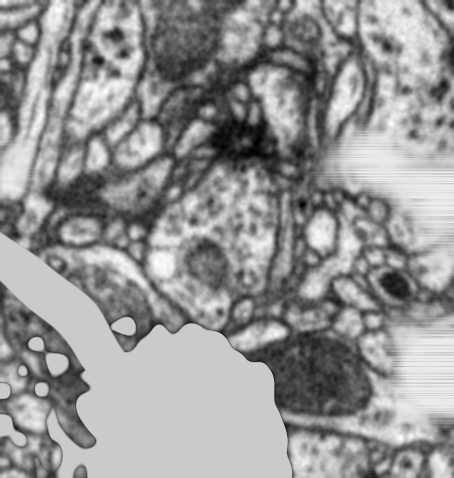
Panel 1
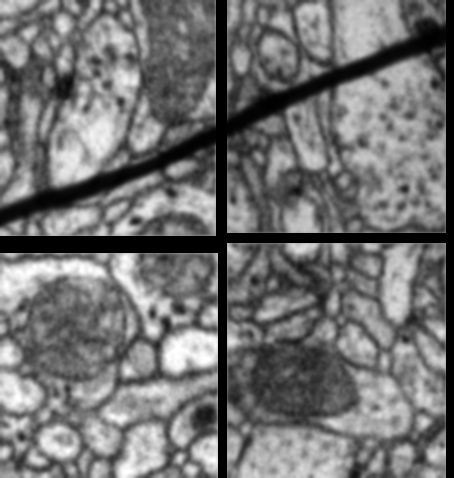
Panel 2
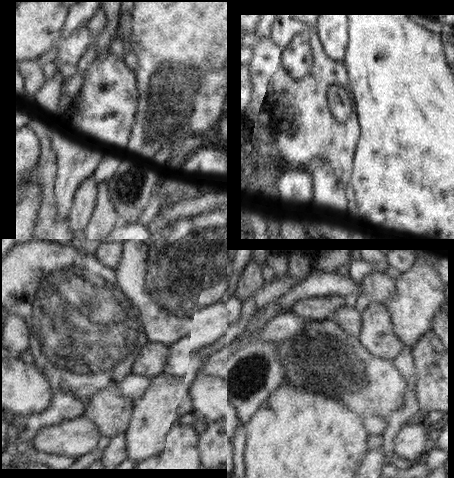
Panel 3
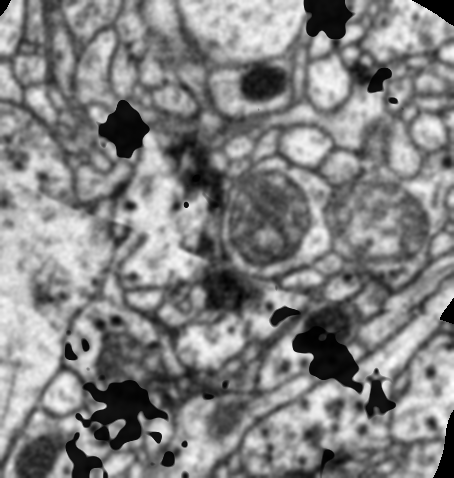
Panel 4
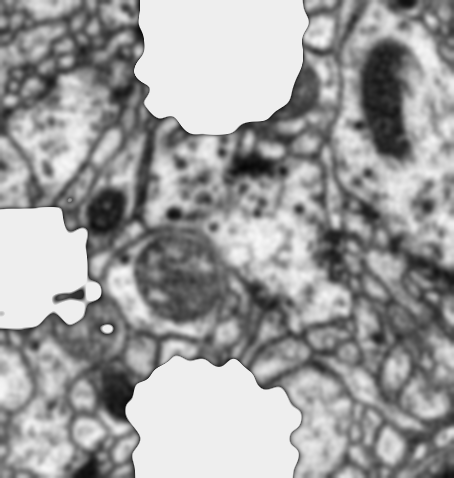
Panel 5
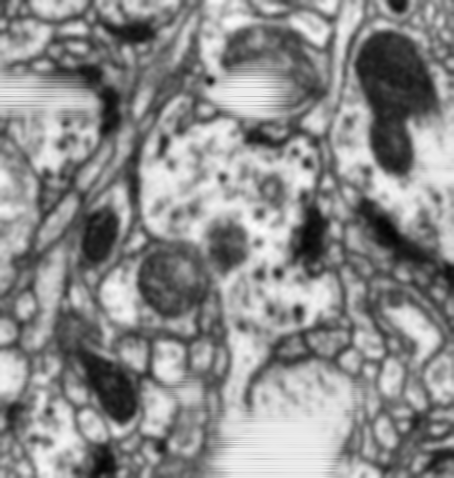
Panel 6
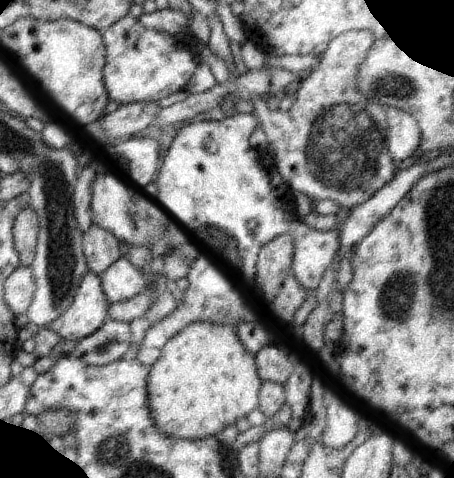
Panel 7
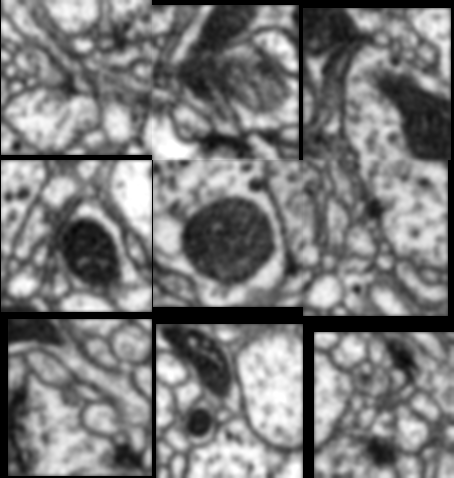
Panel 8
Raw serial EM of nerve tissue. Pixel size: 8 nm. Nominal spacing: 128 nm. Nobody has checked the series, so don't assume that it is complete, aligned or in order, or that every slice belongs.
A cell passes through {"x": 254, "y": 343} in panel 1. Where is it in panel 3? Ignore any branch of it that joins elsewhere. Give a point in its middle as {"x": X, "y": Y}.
{"x": 202, "y": 328}

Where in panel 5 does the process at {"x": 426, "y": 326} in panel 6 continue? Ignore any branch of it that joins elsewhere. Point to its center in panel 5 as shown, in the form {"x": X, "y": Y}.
{"x": 419, "y": 397}

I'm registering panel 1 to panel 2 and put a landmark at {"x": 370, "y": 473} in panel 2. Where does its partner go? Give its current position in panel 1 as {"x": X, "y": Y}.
{"x": 377, "y": 471}

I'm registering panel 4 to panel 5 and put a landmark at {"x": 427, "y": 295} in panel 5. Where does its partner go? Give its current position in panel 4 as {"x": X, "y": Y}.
{"x": 52, "y": 96}

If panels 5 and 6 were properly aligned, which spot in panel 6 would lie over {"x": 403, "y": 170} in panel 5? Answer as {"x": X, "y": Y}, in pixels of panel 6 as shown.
{"x": 398, "y": 168}

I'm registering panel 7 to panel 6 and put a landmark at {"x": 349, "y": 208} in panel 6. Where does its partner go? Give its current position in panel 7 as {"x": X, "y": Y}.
{"x": 324, "y": 321}

